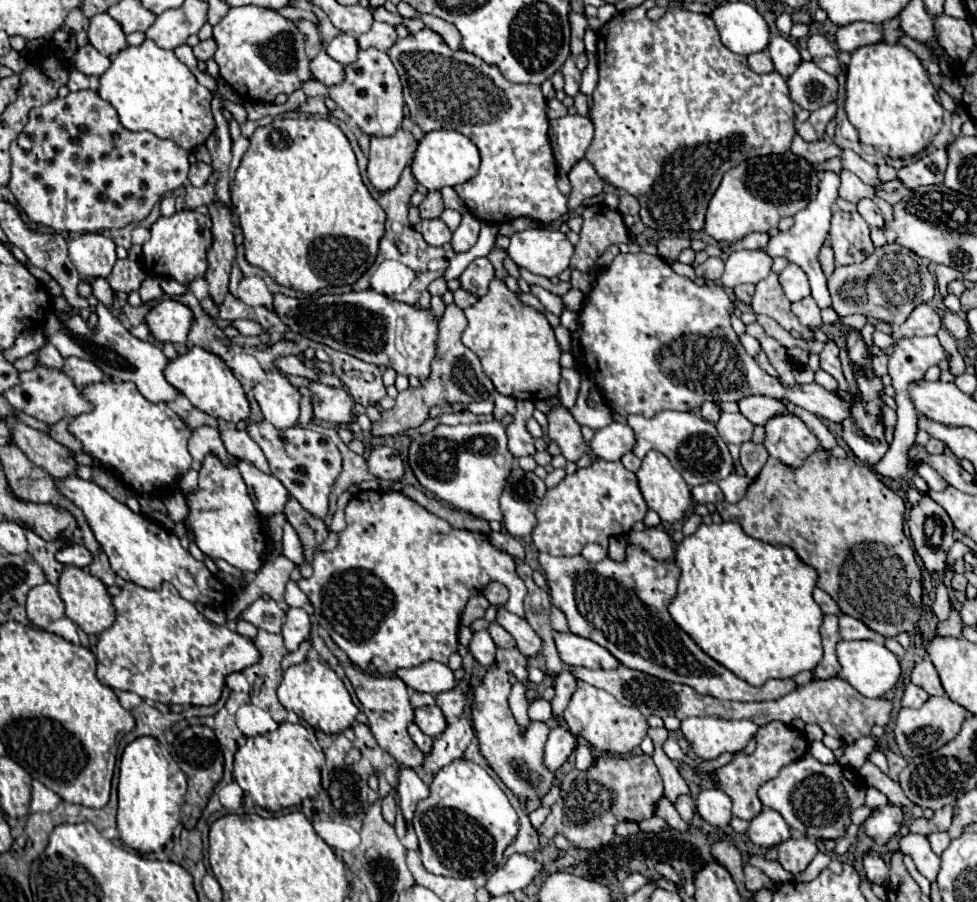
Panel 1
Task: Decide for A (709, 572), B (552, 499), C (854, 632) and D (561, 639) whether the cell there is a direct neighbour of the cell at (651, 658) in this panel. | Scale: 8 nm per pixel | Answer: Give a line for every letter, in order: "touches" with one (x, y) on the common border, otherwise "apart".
A: touches (702, 649)
B: touches (559, 555)
C: apart
D: touches (596, 643)

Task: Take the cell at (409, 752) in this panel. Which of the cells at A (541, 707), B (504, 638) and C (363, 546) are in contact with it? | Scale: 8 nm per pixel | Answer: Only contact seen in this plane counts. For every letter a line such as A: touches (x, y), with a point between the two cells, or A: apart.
A: apart
B: apart
C: touches (372, 673)

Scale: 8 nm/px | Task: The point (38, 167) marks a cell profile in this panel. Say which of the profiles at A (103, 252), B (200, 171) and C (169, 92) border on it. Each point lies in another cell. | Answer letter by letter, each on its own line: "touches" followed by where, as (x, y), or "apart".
A: touches (90, 232)
B: touches (187, 173)
C: touches (142, 130)

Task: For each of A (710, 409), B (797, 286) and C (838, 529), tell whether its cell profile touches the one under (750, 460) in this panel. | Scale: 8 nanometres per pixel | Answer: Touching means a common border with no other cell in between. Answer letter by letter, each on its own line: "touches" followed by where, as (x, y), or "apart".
A: apart
B: apart
C: touches (762, 468)

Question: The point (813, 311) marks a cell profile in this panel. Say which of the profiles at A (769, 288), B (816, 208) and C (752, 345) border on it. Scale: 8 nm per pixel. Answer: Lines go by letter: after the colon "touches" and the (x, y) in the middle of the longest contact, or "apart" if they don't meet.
A: touches (795, 315)
B: touches (815, 301)
C: apart

